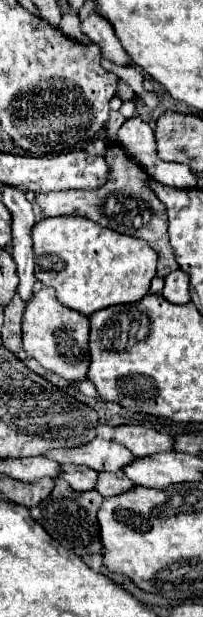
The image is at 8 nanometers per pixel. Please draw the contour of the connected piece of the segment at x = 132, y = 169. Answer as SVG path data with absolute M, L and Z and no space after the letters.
M116 143L104 151L104 157L110 163L110 179L98 191L58 191L50 195L36 195L36 203L44 209L46 217L80 215L94 223L100 223L102 227L144 239L158 253L158 277L166 277L170 271L178 269L178 263L168 243L168 215L164 203L160 203L146 185L148 175L144 173L144 169L136 165Z

